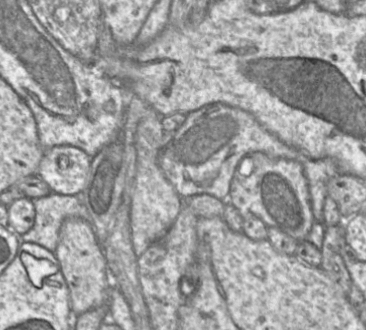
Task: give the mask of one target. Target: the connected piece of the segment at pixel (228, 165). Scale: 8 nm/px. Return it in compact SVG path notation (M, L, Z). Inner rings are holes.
M213 103L188 113L185 122L176 131L164 131L158 163L166 179L183 199L209 194L227 201L232 177L238 164L245 156L257 152L272 159L295 160L302 164L308 182L314 219L323 223L327 182L341 173L336 161L332 158L310 159L281 142L266 131L251 114L239 108Z

